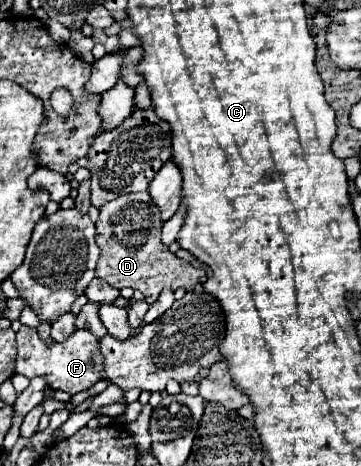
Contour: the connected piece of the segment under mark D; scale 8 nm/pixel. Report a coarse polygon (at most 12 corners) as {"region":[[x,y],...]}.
{"region":[[149,193],[99,209],[95,277],[143,291],[191,291],[205,275],[161,243]]}

